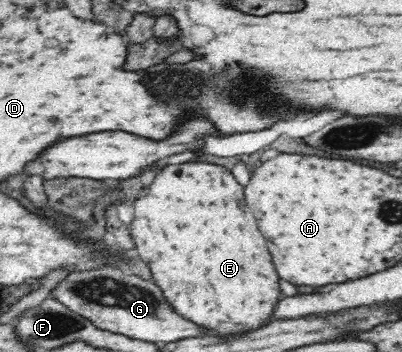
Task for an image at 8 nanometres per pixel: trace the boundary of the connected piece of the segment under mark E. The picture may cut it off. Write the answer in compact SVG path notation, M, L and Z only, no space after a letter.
M201 161L165 165L145 191L147 195L131 201L131 236L139 257L149 266L153 279L163 289L163 296L177 313L199 325L217 329L221 335L256 330L271 321L272 309L283 296L277 285L279 275L269 259L257 221L243 201L243 187L229 169Z

